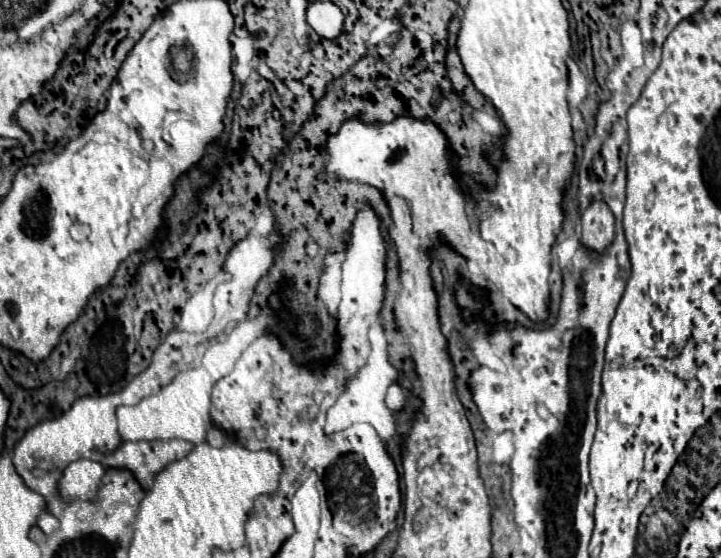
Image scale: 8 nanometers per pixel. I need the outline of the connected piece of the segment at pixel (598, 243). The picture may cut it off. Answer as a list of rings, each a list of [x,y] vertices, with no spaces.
[[[595,198],[583,212],[581,212],[581,246],[591,252],[603,252],[611,240],[615,238],[615,218],[609,206]]]

